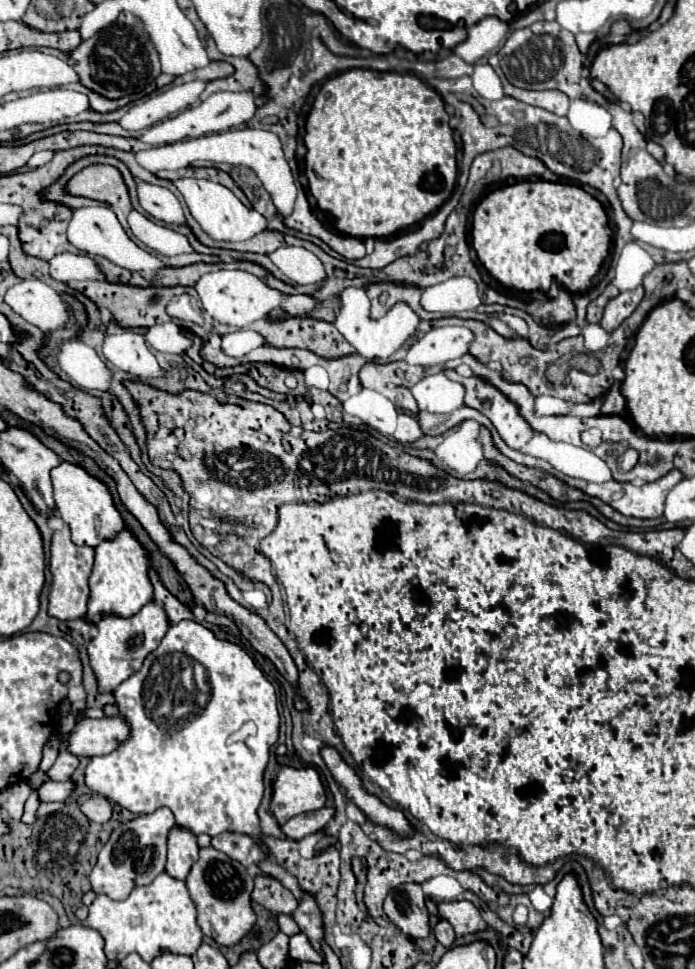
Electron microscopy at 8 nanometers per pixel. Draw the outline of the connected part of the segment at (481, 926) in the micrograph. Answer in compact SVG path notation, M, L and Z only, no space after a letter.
M467 900L461 902L441 902L439 904L439 916L445 918L453 930L457 930L457 936L475 934L487 928L485 920L481 918L481 912L475 910L475 906Z

